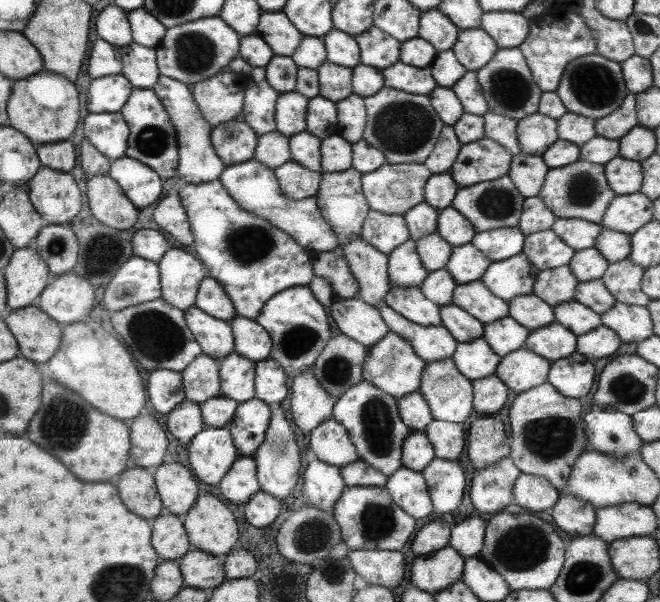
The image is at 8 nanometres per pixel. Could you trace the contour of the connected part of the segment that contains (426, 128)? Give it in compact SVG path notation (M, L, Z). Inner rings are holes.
M383 85L376 93L363 97L366 123L362 139L381 151L390 165L422 163L439 140L444 124L430 105L428 95L395 90Z

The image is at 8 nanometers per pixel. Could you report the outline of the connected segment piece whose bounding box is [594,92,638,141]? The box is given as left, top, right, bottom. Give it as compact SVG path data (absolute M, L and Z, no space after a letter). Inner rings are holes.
M627 93L617 109L594 122L595 135L619 140L629 129L638 125L635 110L635 93Z

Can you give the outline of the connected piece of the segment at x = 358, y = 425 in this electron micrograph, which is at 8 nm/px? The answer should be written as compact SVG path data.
M361 379L333 404L332 419L345 427L359 460L386 477L402 466L401 447L412 430L401 422L396 400L389 394Z

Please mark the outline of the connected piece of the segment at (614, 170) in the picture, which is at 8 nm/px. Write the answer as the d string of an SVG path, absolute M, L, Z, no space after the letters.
M617 156L609 159L603 168L609 189L616 195L633 194L640 189L642 183L640 162Z

